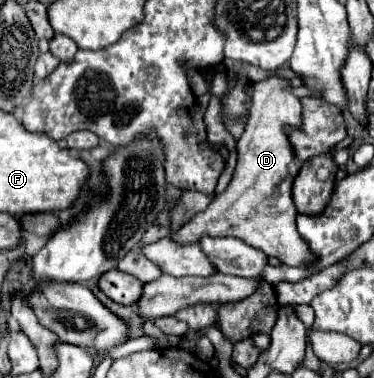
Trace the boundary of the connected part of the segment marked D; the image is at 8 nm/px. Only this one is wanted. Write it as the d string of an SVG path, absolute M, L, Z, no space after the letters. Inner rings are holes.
M271 75L263 81L253 83L253 105L251 105L249 121L245 125L245 133L237 141L237 167L235 167L231 183L219 197L213 197L213 201L209 203L205 211L197 213L187 225L183 225L175 235L171 235L171 239L185 245L185 243L197 243L201 235L213 235L213 237L227 235L227 237L239 237L245 243L261 249L265 255L273 255L281 263L291 265L291 267L303 267L313 261L313 255L309 253L307 243L297 233L295 205L291 199L291 187L293 187L293 179L299 173L299 165L295 159L295 151L289 143L287 127L301 129L301 109L303 109L301 99L295 97L291 89L293 89L291 81L279 75Z

